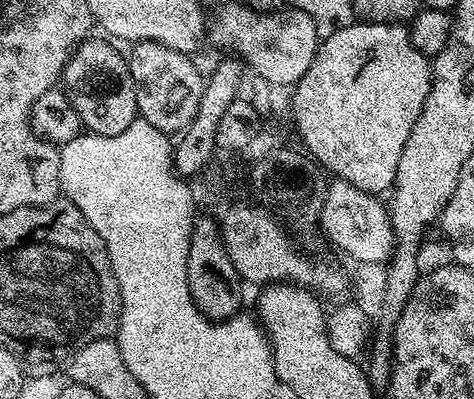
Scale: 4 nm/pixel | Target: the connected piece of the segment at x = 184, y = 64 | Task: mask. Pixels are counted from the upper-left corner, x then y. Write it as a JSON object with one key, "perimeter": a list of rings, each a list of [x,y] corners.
{"perimeter":[[[140,40],[132,48],[135,49],[129,52],[129,63],[135,83],[138,115],[158,132],[182,133],[191,126],[198,112],[205,83],[204,73],[195,69],[191,61],[194,59],[188,53],[158,44],[156,40]]]}

